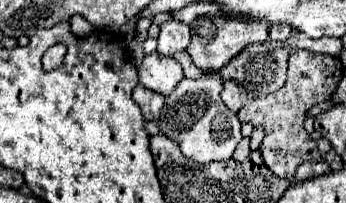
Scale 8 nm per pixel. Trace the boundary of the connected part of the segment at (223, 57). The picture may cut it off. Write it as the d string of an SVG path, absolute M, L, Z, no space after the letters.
M198 18L196 20L196 36L192 36L188 54L194 62L204 72L218 72L222 66L226 66L234 56L238 56L248 44L254 42L264 42L268 38L268 26L260 24L248 24L248 22L230 22L224 18Z

